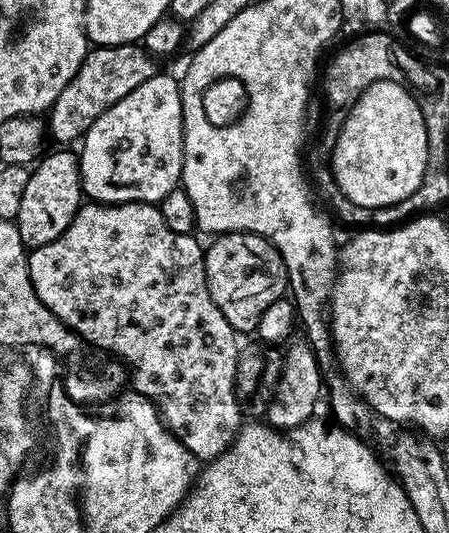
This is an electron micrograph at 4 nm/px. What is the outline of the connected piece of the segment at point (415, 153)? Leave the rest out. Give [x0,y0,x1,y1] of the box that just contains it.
[331,80,427,207]

